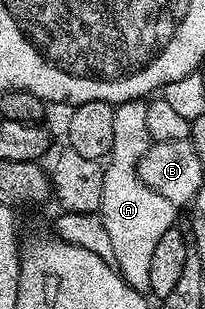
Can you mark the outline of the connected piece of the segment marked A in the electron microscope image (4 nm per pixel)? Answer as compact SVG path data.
M138 100L120 102L114 106L116 136L104 166L100 209L104 228L108 228L108 240L112 240L113 265L129 286L143 292L150 289L149 265L156 242L176 222L173 204L138 178L138 162L152 145L145 114L146 106Z

